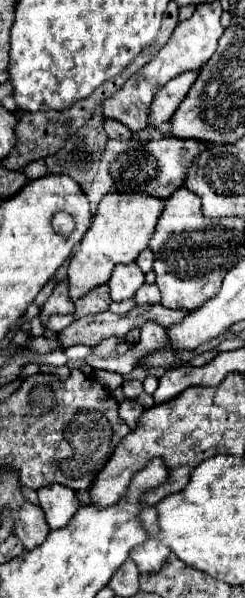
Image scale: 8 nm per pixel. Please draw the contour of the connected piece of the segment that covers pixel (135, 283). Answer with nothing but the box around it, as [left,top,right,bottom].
[109,262,145,302]

